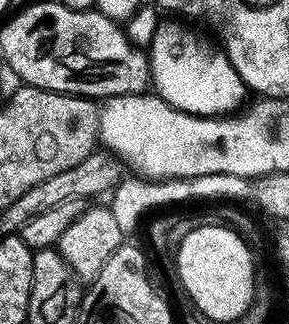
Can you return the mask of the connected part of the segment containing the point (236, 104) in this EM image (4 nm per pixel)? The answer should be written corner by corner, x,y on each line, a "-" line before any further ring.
176,19
161,20
154,31
152,44
147,50
150,81
154,89
156,85
155,92
167,105
173,105
183,113
192,113
195,117
219,117
239,110
245,104
246,86
238,75
238,71
234,71
234,67
224,54
223,48
217,47
215,44
212,46
210,42
203,41
198,34
191,33
186,26
179,25
179,23
184,24

